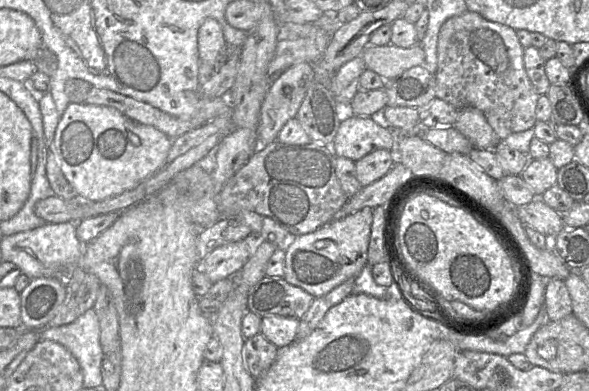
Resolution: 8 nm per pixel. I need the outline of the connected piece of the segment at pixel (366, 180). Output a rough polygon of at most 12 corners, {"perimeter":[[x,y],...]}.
{"perimeter":[[378,149],[355,162],[362,187],[387,174],[395,150]]}

